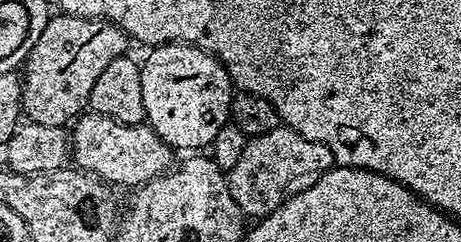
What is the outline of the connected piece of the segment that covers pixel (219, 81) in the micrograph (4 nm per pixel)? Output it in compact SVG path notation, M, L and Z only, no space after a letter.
M165 43L147 51L148 58L140 66L146 124L173 151L207 150L232 116L234 86L226 67L213 53L193 45Z

